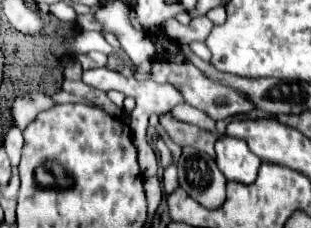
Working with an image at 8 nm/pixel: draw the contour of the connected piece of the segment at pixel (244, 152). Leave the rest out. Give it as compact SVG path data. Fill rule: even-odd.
M222 136L216 142L216 164L226 180L252 184L256 180L262 160L246 146L246 142Z

